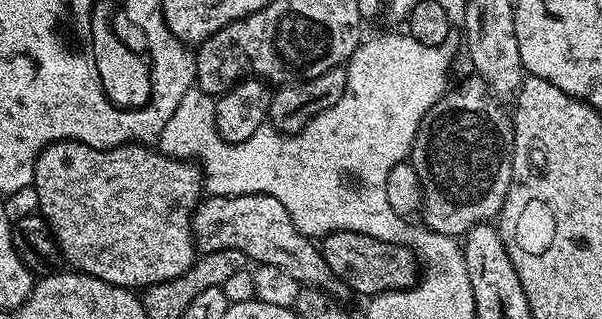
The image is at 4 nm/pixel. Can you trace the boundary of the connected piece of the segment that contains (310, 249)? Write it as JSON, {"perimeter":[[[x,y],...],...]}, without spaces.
{"perimeter":[[[206,195],[193,212],[191,221],[193,243],[198,253],[214,252],[220,248],[243,250],[246,261],[254,265],[270,264],[287,270],[303,286],[316,288],[328,295],[345,298],[349,287],[323,262],[320,247],[310,237],[304,236],[291,222],[291,214],[279,198],[270,196],[210,196]]]}

